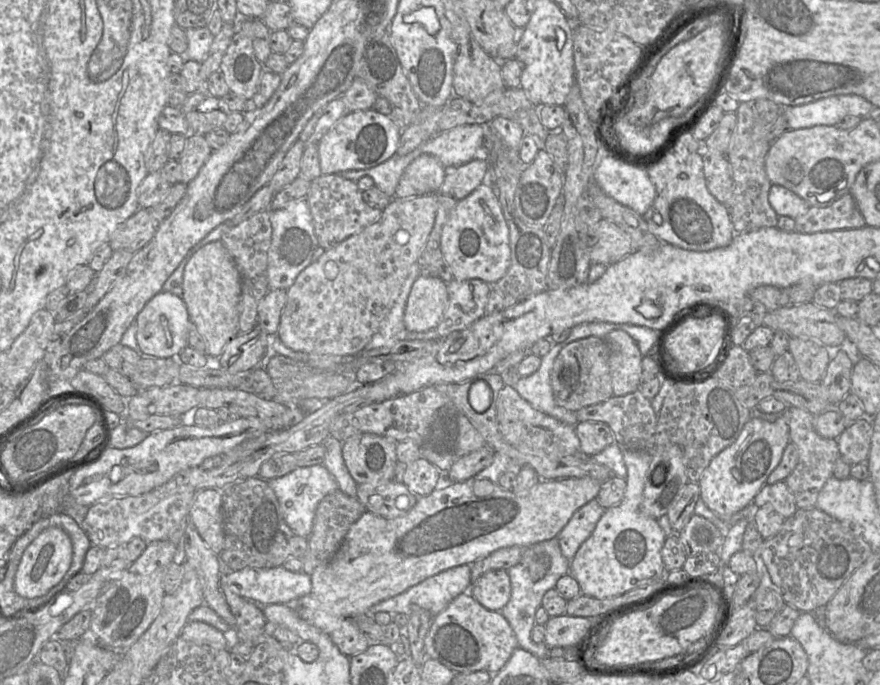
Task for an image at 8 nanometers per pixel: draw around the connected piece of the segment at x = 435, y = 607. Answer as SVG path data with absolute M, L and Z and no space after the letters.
M471 565L453 567L427 578L399 595L373 605L368 613L402 613L409 616L414 610L422 608L434 617L457 596L468 592L470 587Z

